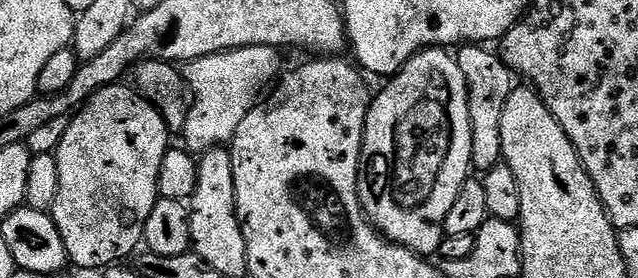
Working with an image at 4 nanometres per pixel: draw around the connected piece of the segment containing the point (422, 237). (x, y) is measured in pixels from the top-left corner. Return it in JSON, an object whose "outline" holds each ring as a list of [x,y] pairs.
{"outline":[[[427,47],[418,55],[413,55],[405,62],[405,66],[388,80],[389,83],[381,92],[372,96],[369,112],[365,118],[363,141],[361,142],[361,159],[357,162],[357,196],[365,217],[389,240],[398,243],[413,254],[422,257],[433,257],[440,252],[441,240],[445,238],[445,218],[451,210],[455,197],[459,197],[459,189],[471,178],[471,117],[469,116],[469,90],[463,77],[463,69],[459,69],[456,54],[450,53],[444,47]]]}

